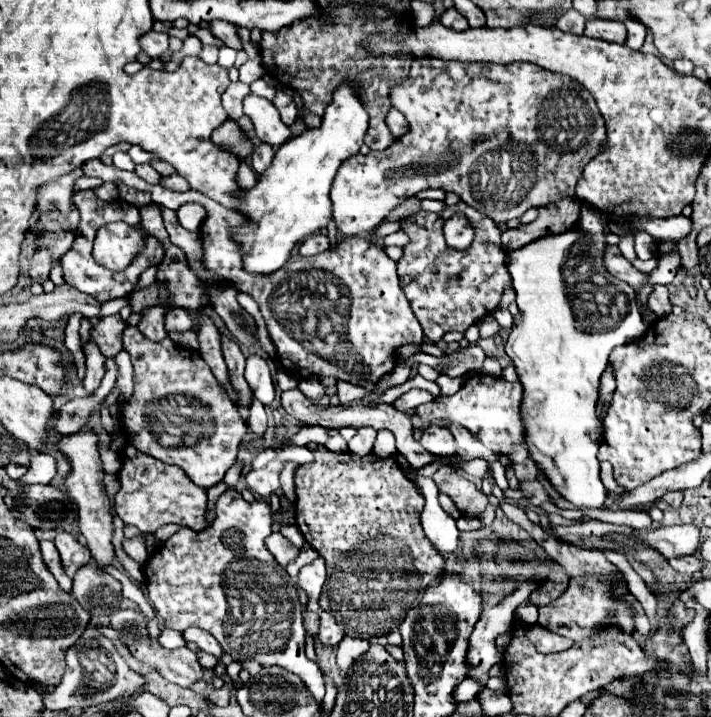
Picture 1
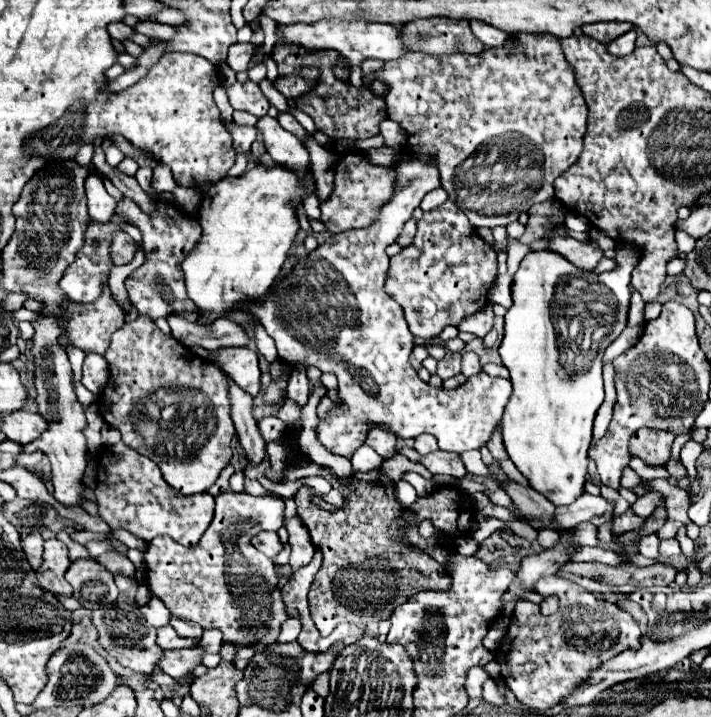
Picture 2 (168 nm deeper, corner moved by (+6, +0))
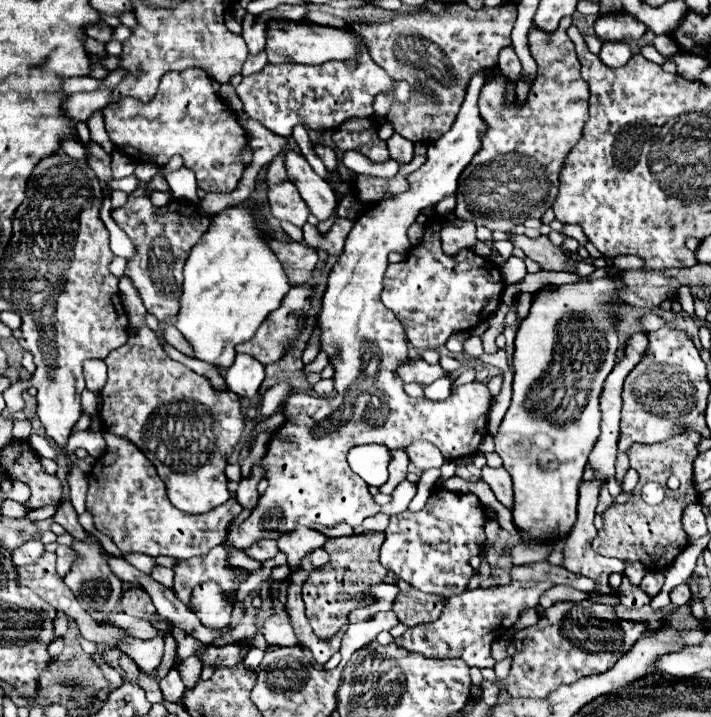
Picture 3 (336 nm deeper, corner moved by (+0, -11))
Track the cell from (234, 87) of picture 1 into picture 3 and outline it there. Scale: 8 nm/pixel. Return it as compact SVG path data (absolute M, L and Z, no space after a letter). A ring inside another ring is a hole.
M362 48L352 60L332 60L320 66L266 64L262 72L246 76L236 94L250 118L262 122L274 134L290 136L296 124L306 124L312 130L336 130L350 118L370 118L374 116L376 96L390 94L394 88L396 82Z

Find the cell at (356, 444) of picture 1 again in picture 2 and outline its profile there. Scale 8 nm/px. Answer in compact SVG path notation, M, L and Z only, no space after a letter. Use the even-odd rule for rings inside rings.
M370 429L366 435L366 445L370 445L380 457L392 457L396 451L396 437L392 437L390 433L382 431L382 429Z

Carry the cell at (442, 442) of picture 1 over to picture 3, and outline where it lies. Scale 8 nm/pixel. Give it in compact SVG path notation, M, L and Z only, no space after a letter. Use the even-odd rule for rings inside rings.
M414 442L406 448L406 454L410 458L410 462L418 468L418 470L428 470L428 468L440 468L444 464L444 456L440 454L440 450L430 444L430 442Z

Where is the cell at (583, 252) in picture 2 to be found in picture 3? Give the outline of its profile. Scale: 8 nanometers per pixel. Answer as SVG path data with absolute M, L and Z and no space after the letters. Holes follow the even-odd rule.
M514 234L510 236L510 242L514 248L520 248L526 258L534 260L540 264L542 270L552 270L552 272L574 272L580 276L588 276L594 272L594 266L584 260L572 260L566 258L562 248L554 246L548 236L538 236L538 238L528 238L524 234Z

